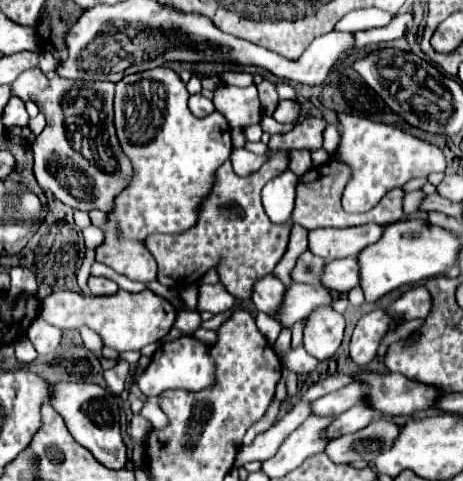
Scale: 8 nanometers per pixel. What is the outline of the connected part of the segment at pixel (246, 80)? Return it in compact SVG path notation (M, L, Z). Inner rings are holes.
M222 72L220 78L226 84L234 84L234 86L250 86L254 84L254 76L248 72Z

